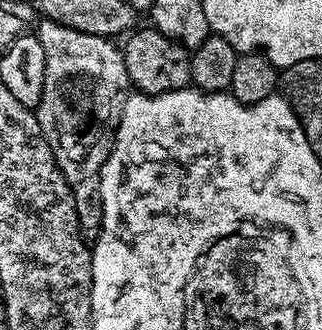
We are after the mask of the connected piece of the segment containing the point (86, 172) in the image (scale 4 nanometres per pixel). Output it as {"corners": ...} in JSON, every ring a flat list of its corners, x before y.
{"corners":[[45,20,40,24,35,33,43,44,47,66,43,96,35,108,37,122,71,188,71,196,75,196,81,232,93,236,100,231,103,220,101,169,113,147,113,131,131,86,127,67,122,47,116,41,67,28,62,22]]}

